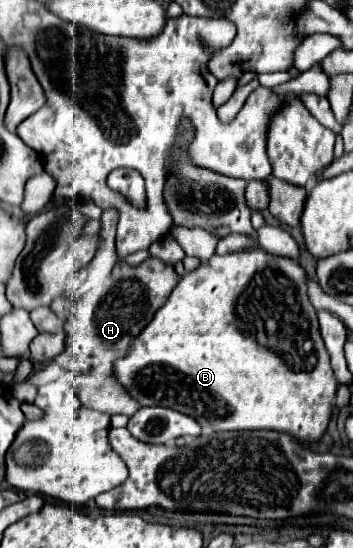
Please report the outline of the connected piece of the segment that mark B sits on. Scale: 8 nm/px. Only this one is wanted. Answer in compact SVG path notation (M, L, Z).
M249 247L243 251L235 251L229 255L213 255L209 261L201 263L195 271L187 273L181 277L179 285L173 289L169 295L167 303L155 313L153 321L149 327L143 329L135 345L131 345L129 353L115 361L115 377L123 383L123 387L133 395L135 401L139 401L141 407L171 407L175 411L181 411L189 417L193 417L203 431L279 431L291 435L297 443L309 445L309 443L319 443L321 437L327 431L329 419L331 419L331 405L337 393L337 379L333 375L331 363L329 363L329 353L325 349L325 343L319 333L319 323L317 323L317 311L309 301L307 295L307 273L305 269L291 257L279 257L271 255L261 247Z

